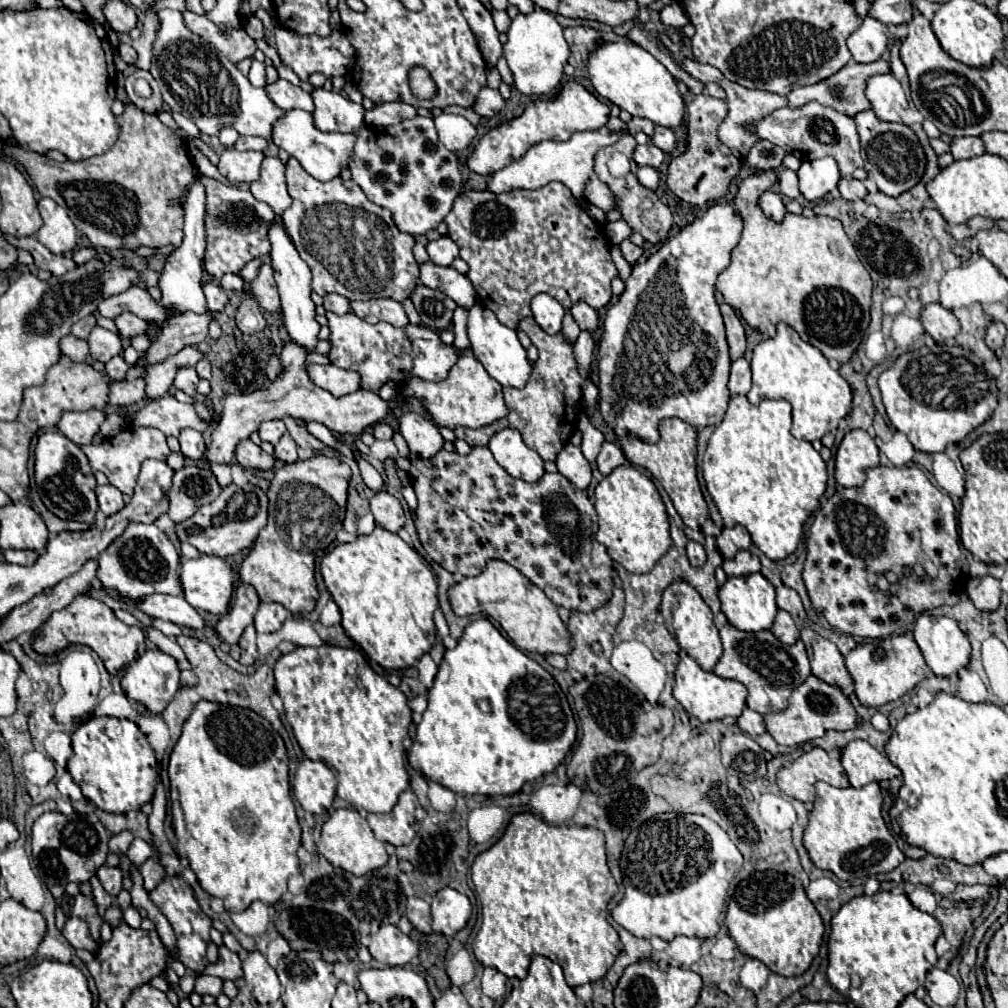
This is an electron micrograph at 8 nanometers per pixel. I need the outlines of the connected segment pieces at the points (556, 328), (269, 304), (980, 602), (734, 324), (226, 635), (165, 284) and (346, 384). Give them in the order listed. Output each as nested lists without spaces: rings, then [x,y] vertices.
[[[540,293],[532,299],[532,313],[536,323],[548,333],[556,335],[562,329],[562,317],[564,317],[564,307],[550,295]]]
[[[264,263],[260,267],[260,275],[252,281],[252,293],[260,301],[260,307],[268,313],[278,313],[280,311],[280,297],[278,297],[278,287],[274,281],[272,267]]]
[[[990,575],[968,579],[966,593],[980,611],[996,611],[1000,605],[1000,581]]]
[[[720,305],[722,317],[724,317],[724,325],[726,325],[726,339],[728,339],[728,347],[730,347],[730,361],[736,361],[736,357],[742,357],[746,351],[746,337],[744,337],[744,325],[740,321],[740,317],[726,305]]]
[[[242,583],[236,589],[236,599],[232,603],[232,607],[228,609],[228,613],[218,621],[216,631],[222,637],[222,641],[226,643],[238,643],[242,631],[254,623],[254,615],[258,611],[260,599],[258,593],[252,585]]]
[[[200,173],[194,175],[194,181],[190,185],[188,197],[186,197],[186,205],[184,205],[186,217],[184,217],[184,241],[182,245],[168,255],[164,271],[160,275],[158,287],[162,291],[162,305],[172,305],[178,313],[186,313],[186,311],[194,311],[194,313],[204,313],[208,311],[206,307],[206,299],[202,293],[202,259],[204,259],[204,247],[206,247],[206,229],[204,229],[204,213],[206,213],[206,193],[204,193],[204,185],[200,183]]]
[[[308,365],[308,375],[318,387],[328,389],[334,397],[360,389],[360,375],[336,365]]]

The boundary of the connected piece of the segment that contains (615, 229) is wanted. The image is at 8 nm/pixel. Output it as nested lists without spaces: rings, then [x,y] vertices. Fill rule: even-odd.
[[[620,219],[620,221],[608,223],[606,233],[608,233],[608,237],[610,237],[610,241],[612,241],[614,245],[620,245],[624,239],[628,239],[628,237],[632,235],[632,227],[630,227],[624,219]]]

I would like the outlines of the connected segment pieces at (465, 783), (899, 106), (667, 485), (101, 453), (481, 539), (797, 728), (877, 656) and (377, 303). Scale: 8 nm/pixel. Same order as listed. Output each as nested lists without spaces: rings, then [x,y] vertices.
[[[486,617],[472,621],[458,645],[444,653],[432,689],[428,707],[416,729],[408,763],[430,781],[436,781],[458,795],[512,795],[524,783],[532,783],[552,773],[576,741],[576,723],[554,677],[536,661],[526,657],[508,641]]]
[[[892,73],[870,77],[866,97],[882,121],[900,121],[900,111],[908,107],[904,89]]]
[[[670,417],[660,421],[658,429],[660,429],[658,443],[642,443],[642,439],[636,439],[636,437],[616,437],[616,443],[620,445],[624,457],[630,463],[642,465],[662,483],[682,521],[690,529],[700,529],[700,525],[708,519],[708,505],[702,497],[702,491],[696,479],[696,427],[676,417]]]
[[[128,427],[122,433],[118,433],[116,437],[104,439],[100,445],[84,445],[82,451],[90,459],[92,469],[102,471],[108,477],[108,481],[128,497],[132,497],[132,493],[134,493],[134,485],[136,485],[142,461],[144,459],[166,461],[166,457],[170,455],[170,449],[166,445],[166,435],[152,427]]]
[[[474,447],[468,455],[442,449],[432,459],[416,459],[410,477],[418,495],[420,543],[446,571],[476,577],[490,559],[500,559],[522,571],[552,603],[582,613],[612,597],[612,559],[596,541],[594,505],[564,475],[544,473],[538,483],[526,483],[508,477],[488,447]]]
[[[810,675],[800,687],[792,691],[786,711],[768,713],[764,715],[764,721],[768,733],[780,745],[802,745],[806,741],[822,737],[826,731],[848,731],[860,725],[860,717],[842,689],[836,689],[834,685],[828,685],[814,675]]]
[[[896,635],[880,641],[862,643],[856,649],[852,649],[844,661],[854,679],[856,697],[866,707],[880,707],[900,699],[904,693],[914,689],[916,683],[926,679],[928,673],[928,665],[912,635]]]
[[[372,299],[372,301],[352,301],[352,311],[368,321],[368,323],[380,323],[386,321],[390,325],[396,327],[404,327],[408,325],[408,317],[406,311],[402,307],[402,303],[392,301],[392,299]]]

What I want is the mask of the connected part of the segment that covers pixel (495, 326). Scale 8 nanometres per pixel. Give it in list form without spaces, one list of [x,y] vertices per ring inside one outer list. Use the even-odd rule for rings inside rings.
[[[474,305],[468,311],[468,337],[470,337],[470,345],[472,345],[472,353],[474,357],[484,365],[484,369],[504,387],[516,387],[522,389],[528,383],[528,377],[532,375],[532,361],[526,355],[526,349],[522,347],[522,343],[516,337],[516,331],[502,325],[496,315],[482,307],[482,305]]]

